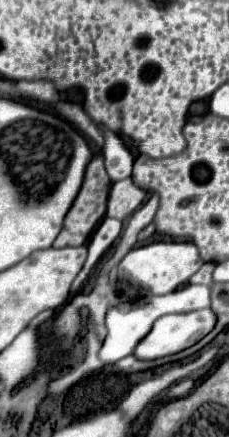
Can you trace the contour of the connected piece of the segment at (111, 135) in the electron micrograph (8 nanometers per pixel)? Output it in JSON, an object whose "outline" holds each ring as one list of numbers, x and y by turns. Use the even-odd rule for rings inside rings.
{"outline":[[101,126,101,130,105,132,105,146,103,146,101,152,103,152,103,158,105,158,107,174,111,176,113,182,129,178,131,176,131,168,133,168,131,152,125,148,123,140,115,132,109,132,103,126]]}

